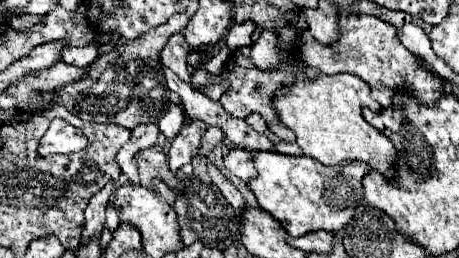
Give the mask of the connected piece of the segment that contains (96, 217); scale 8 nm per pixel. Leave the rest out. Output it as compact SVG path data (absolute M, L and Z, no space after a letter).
M110 182L90 198L90 204L86 206L86 212L84 212L86 214L86 226L84 226L84 232L82 232L82 242L88 242L92 236L102 234L104 222L106 222L104 210L106 210L110 196L114 194L114 188L116 188L116 184Z

